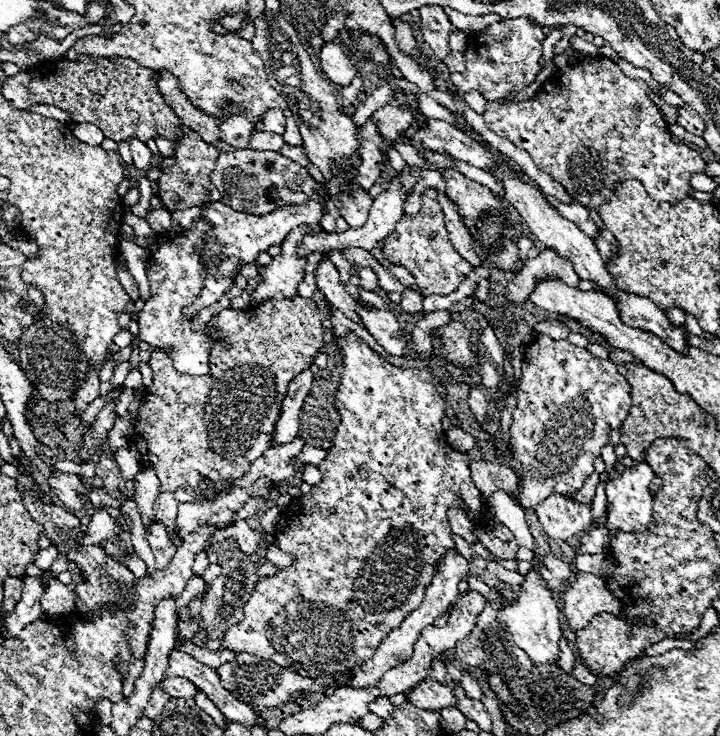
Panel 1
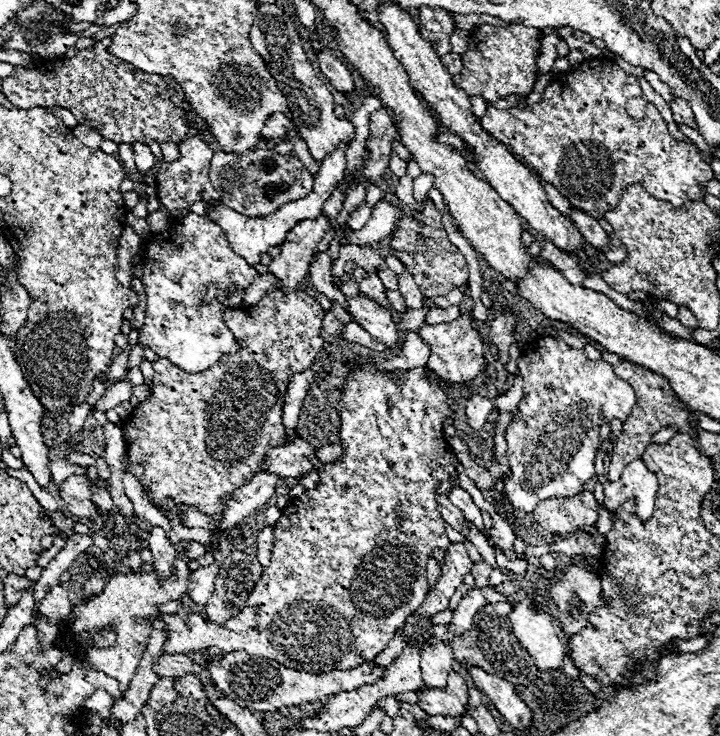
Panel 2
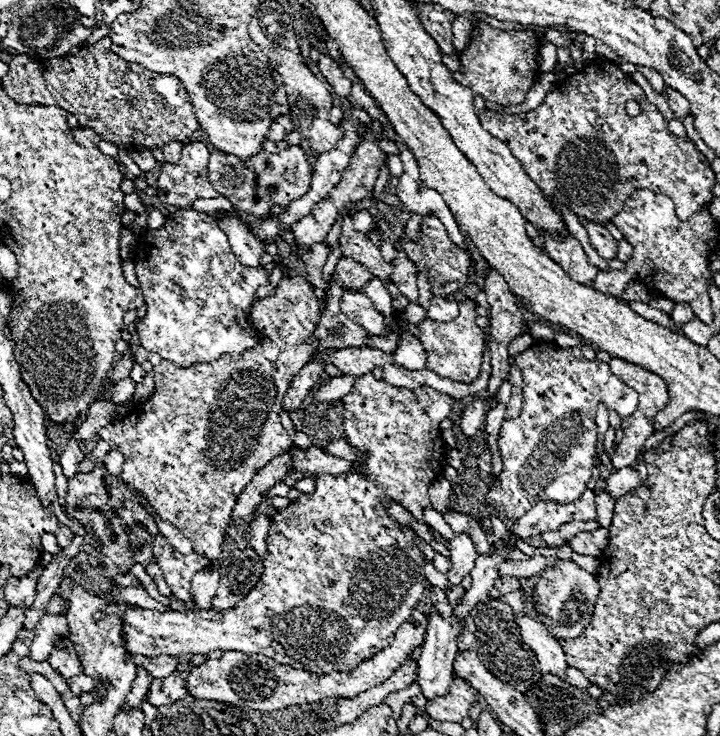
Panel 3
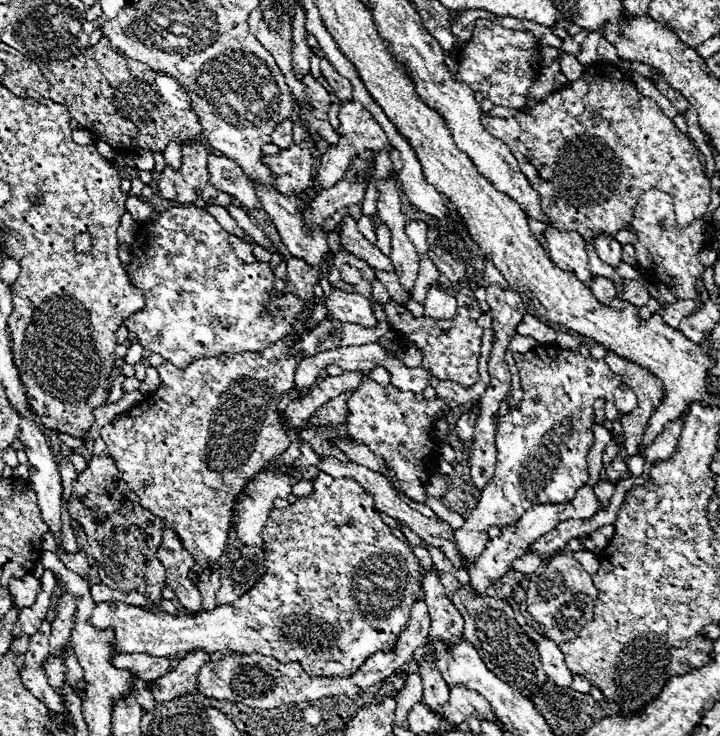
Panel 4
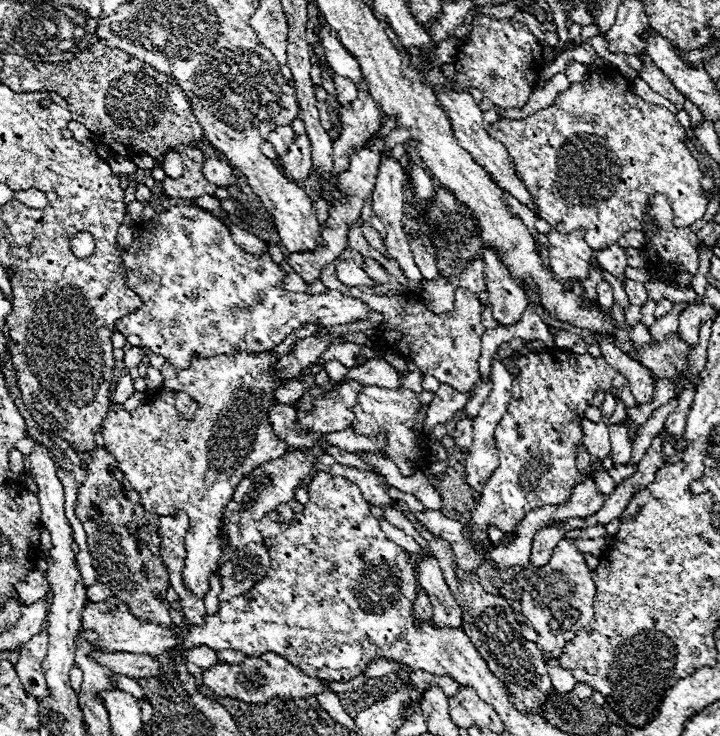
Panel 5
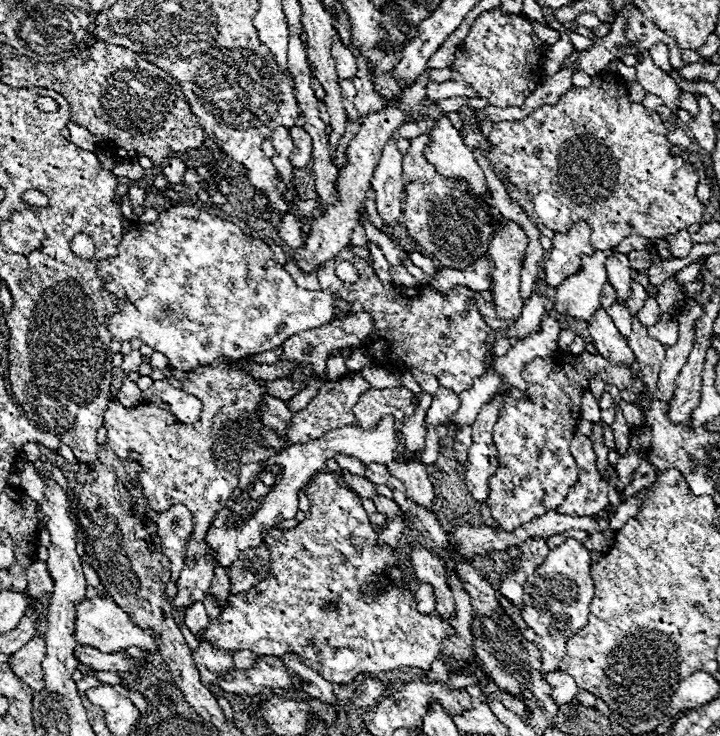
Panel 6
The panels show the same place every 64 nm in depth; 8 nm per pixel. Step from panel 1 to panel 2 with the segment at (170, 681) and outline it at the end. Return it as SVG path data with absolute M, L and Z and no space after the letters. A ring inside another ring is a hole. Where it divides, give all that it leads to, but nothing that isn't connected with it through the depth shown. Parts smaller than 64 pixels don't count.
M182 676L174 684L174 692L182 698L192 698L192 700L204 700L206 694L202 690L202 684L196 676Z

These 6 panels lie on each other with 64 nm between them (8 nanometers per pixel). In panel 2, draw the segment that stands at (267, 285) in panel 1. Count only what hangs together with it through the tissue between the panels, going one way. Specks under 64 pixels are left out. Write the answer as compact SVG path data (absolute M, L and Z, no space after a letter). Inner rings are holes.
M320 214L316 220L298 222L282 242L282 252L268 264L268 274L274 276L272 290L294 292L308 276L308 266L316 244L328 230L328 220Z

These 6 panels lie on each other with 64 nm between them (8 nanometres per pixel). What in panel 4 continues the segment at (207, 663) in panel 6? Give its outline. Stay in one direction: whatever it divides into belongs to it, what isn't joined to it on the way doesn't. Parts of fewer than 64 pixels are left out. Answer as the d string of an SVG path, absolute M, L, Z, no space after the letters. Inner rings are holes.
M202 650L188 652L172 672L168 672L166 676L148 684L148 688L152 692L152 698L156 702L170 702L170 700L174 700L182 694L194 692L196 690L194 674L206 662L210 662L210 656L206 652L202 652Z

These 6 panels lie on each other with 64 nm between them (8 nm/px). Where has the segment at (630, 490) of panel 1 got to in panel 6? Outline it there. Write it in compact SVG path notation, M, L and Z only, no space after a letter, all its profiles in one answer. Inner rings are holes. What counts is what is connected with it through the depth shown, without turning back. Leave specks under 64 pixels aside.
M620 408L616 410L616 418L610 426L614 430L614 450L618 450L620 456L626 456L628 448L630 448L630 426L626 424Z

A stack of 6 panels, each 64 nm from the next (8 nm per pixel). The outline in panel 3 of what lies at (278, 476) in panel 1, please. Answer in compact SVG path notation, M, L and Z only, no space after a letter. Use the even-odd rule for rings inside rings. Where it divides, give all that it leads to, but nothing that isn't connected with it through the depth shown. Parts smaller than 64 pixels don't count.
M310 446L308 450L296 448L292 456L292 466L290 470L294 472L310 472L310 474L344 474L350 470L350 462L342 458L334 458L324 454L320 448Z

